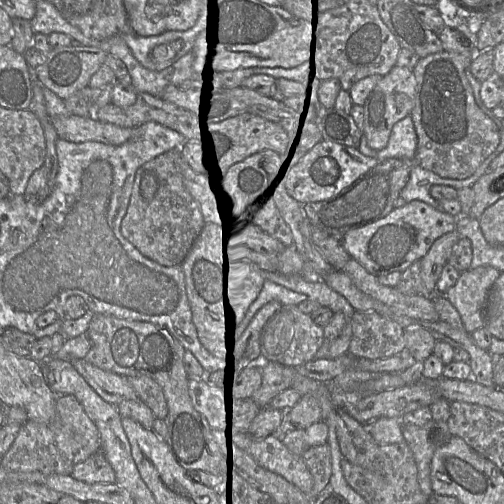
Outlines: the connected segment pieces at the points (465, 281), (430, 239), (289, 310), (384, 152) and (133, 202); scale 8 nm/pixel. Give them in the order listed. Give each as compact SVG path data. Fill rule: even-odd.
M491 266L469 268L460 273L456 284L444 294L459 313L469 334L484 326L489 291L500 274Z
M413 200L394 208L386 217L367 226L348 231L343 247L348 254L374 276L404 272L414 262L423 258L436 239L457 228L458 217L429 204Z
M282 305L259 333L260 358L287 367L300 367L315 358L324 341L324 328L317 325L309 314L301 312L297 305Z
M411 115L394 124L387 146L376 151L368 145L367 137L361 137L359 151L368 157L383 161L389 158L413 159L417 150L418 138Z
M179 150L165 152L137 169L128 209L121 224L121 233L129 242L144 256L166 267L183 263L205 224L198 203L186 189L177 169Z

